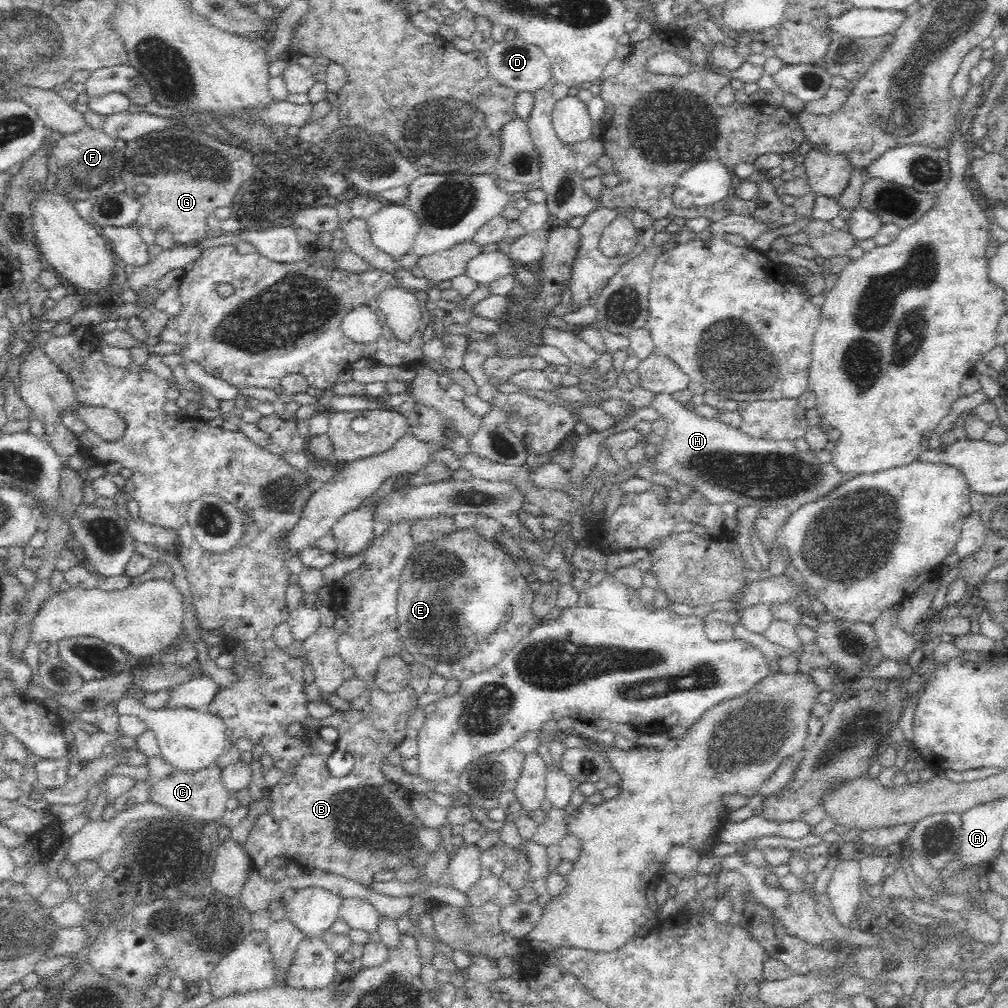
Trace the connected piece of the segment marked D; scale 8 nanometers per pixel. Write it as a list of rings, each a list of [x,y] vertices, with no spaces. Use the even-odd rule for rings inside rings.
[[[508,28],[503,40],[494,41],[486,52],[485,59],[488,61],[490,73],[497,78],[499,84],[517,92],[518,90],[532,92],[552,79],[549,58],[542,51],[542,47],[520,39],[516,36],[516,30],[512,28]]]

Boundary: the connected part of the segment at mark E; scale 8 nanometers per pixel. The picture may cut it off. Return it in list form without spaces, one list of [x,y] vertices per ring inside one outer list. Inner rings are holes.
[[[474,527],[457,529],[438,540],[417,545],[404,566],[397,595],[399,632],[414,660],[445,679],[461,681],[496,664],[528,636],[538,624],[531,612],[536,594],[525,580],[525,570],[517,568],[515,561],[516,558],[496,543],[496,539],[486,540],[475,532]]]

